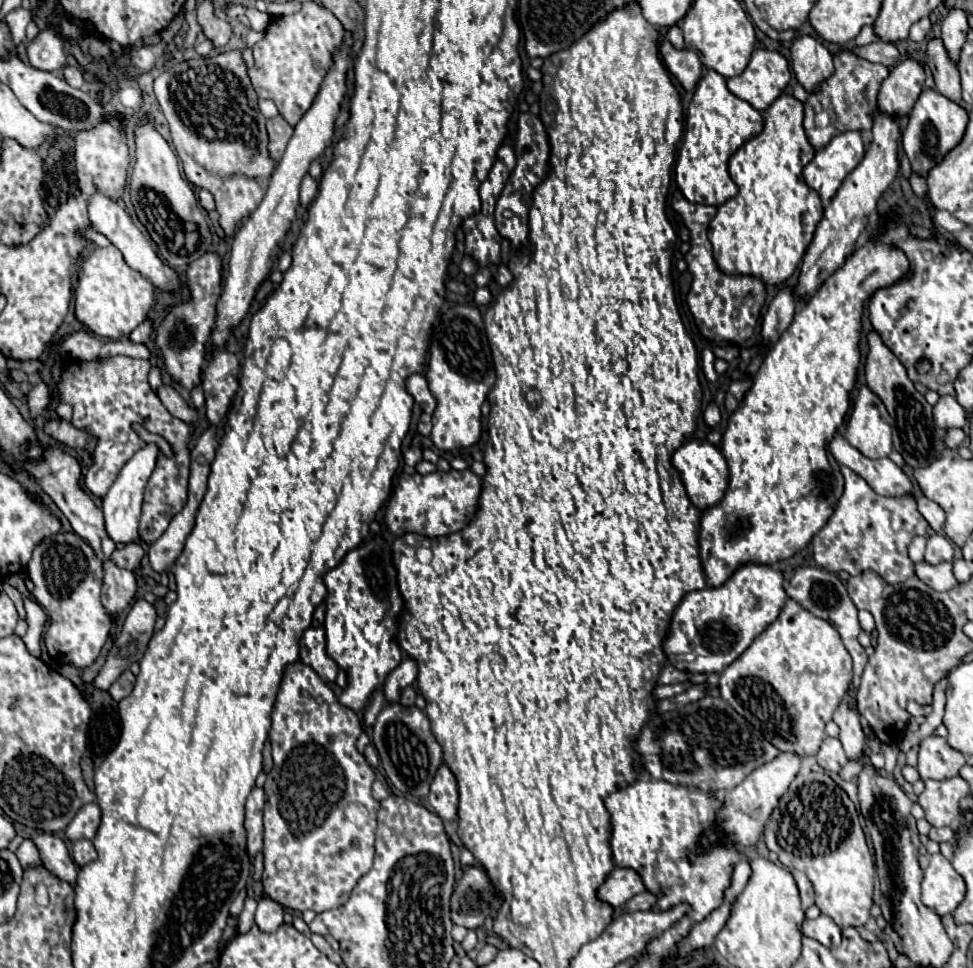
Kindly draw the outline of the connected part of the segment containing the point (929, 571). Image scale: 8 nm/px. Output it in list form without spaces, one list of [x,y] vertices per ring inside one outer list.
[[[916,562],[914,564],[916,576],[926,582],[934,590],[950,590],[956,584],[956,578],[952,574],[952,564],[950,562],[940,562],[940,564],[928,564],[928,562]]]

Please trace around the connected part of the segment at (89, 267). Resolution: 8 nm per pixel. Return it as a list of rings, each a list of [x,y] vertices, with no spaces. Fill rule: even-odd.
[[[116,246],[94,248],[82,258],[74,286],[74,316],[94,336],[104,340],[126,338],[140,322],[146,320],[154,302],[152,282],[130,268]]]

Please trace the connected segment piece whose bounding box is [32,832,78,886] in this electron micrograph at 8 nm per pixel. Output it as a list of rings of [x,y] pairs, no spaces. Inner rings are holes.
[[[40,832],[40,834],[32,836],[32,842],[36,844],[36,848],[40,852],[40,860],[42,860],[44,868],[50,870],[52,874],[56,874],[60,880],[66,880],[74,886],[78,868],[76,868],[74,860],[70,858],[64,840],[58,834]]]

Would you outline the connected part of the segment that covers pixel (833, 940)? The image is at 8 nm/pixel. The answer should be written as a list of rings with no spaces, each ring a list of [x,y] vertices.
[[[818,916],[816,920],[804,920],[802,934],[808,938],[818,940],[822,946],[838,946],[840,944],[840,928],[838,924],[828,916]]]

